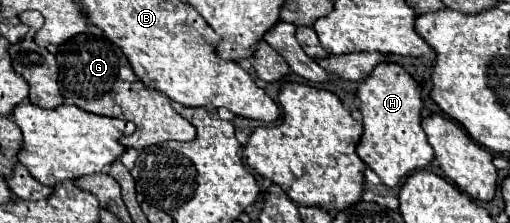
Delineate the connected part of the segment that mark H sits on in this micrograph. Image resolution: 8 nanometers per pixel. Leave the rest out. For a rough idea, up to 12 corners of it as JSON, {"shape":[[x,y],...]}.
{"shape":[[400,64],[358,86],[362,162],[394,188],[434,150]]}

